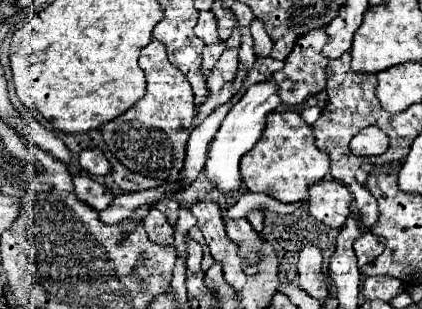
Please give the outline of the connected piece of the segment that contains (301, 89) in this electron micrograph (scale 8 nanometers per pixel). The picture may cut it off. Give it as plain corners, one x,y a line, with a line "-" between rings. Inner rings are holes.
325,26
319,30
309,30
307,34
299,36
299,42
295,42
291,54
285,60
285,68
271,76
271,82
277,86
277,94
281,98
281,104
285,104
285,106
303,104
309,96
317,96
325,88
327,64
329,64
329,60
323,58
325,44
327,44

